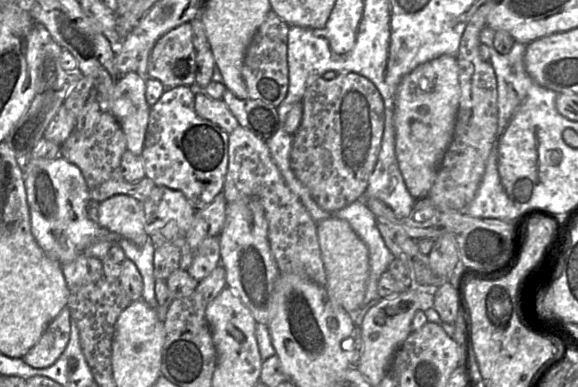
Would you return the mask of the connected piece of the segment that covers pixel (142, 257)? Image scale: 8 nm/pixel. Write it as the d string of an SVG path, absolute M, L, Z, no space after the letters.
M120 238L118 243L124 251L125 257L131 260L141 273L143 280L142 299L150 306L156 309L155 284L154 275L154 253L155 246L151 240L147 241L143 246L138 246L131 241Z

